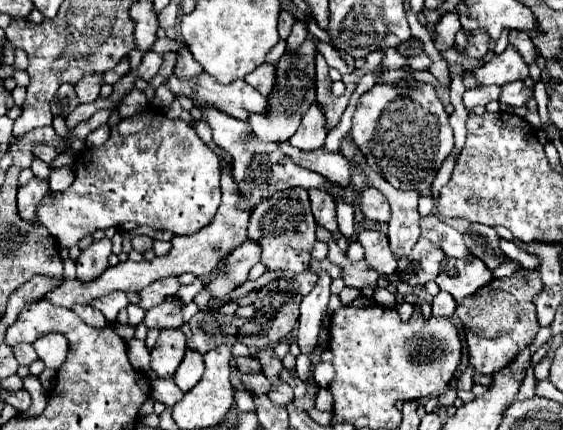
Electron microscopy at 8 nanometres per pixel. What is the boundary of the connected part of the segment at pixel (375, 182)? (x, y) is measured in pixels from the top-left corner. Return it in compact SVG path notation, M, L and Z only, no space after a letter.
M356 151L354 167L366 171L372 187L380 189L392 205L392 219L388 223L388 239L390 249L396 259L402 259L410 253L420 237L420 215L418 215L418 193L414 191L398 191L388 181L384 181L378 173L374 173L360 151Z

